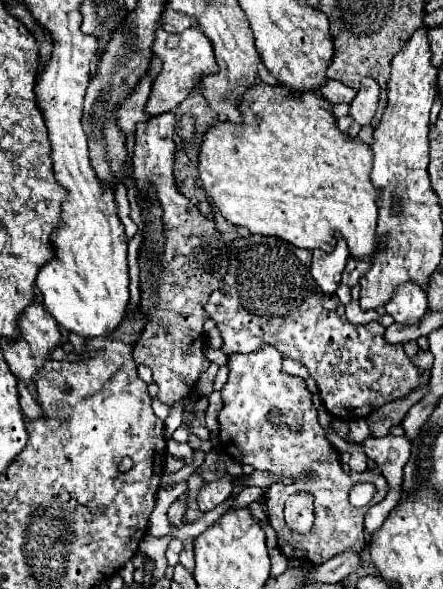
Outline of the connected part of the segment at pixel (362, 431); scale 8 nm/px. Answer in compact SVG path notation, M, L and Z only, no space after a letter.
M364 418L354 420L350 423L350 435L346 439L349 443L362 443L370 436L368 424Z

